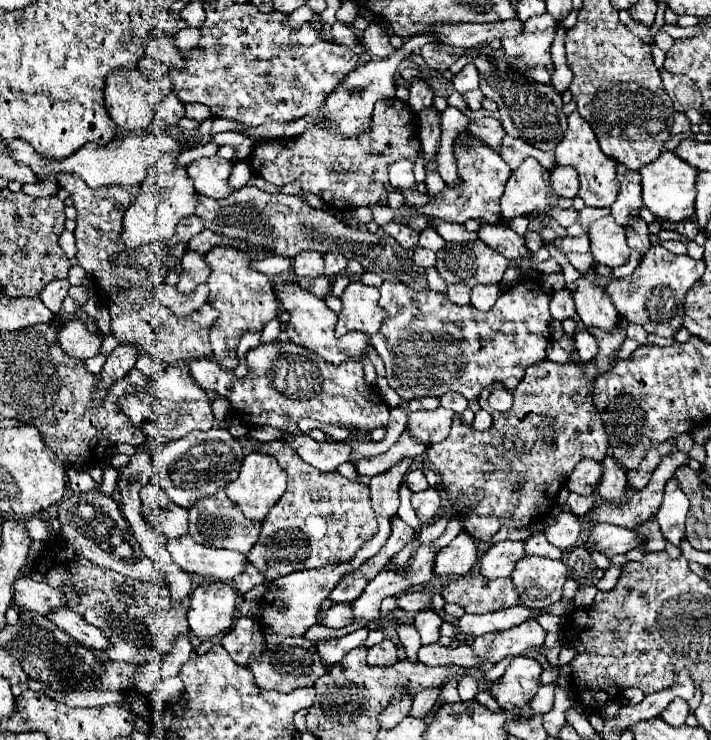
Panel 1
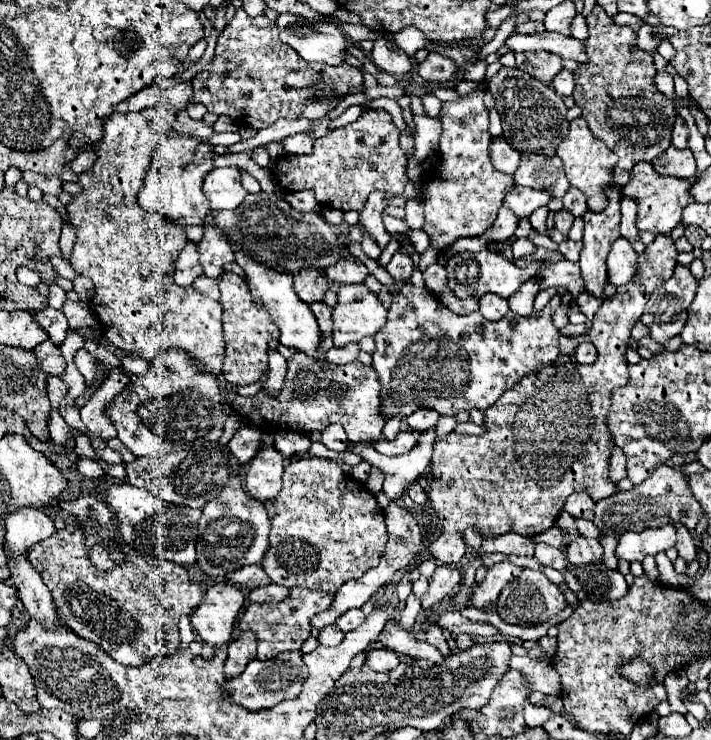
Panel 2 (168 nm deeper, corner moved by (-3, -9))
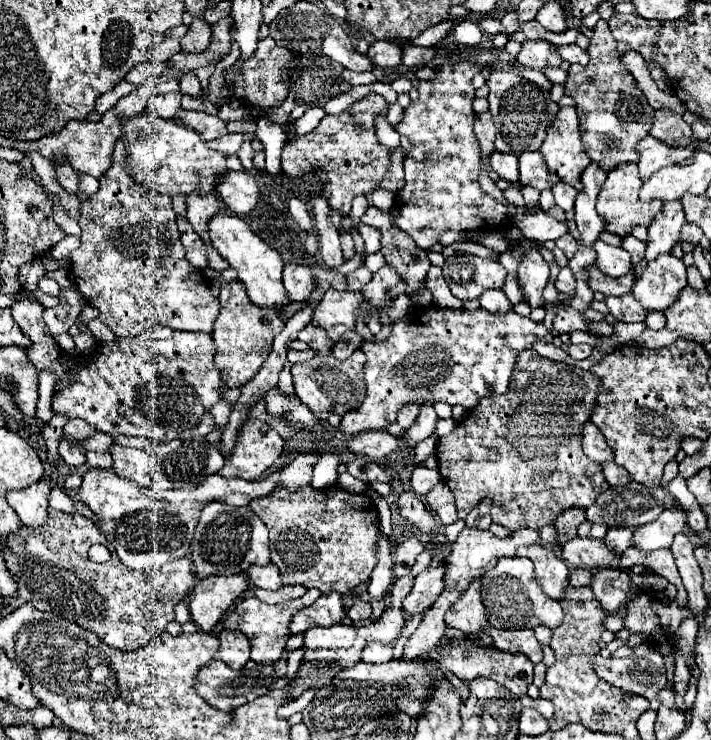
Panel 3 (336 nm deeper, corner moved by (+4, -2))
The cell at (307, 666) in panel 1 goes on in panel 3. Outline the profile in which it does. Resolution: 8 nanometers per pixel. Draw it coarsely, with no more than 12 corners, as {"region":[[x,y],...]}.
{"region":[[221,660],[199,670],[195,690],[231,712],[277,682],[273,664],[231,670]]}

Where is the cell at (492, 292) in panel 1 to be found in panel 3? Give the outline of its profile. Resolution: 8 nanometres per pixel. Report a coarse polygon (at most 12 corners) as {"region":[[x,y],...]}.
{"region":[[485,290],[481,308],[503,314],[513,308],[501,290]]}

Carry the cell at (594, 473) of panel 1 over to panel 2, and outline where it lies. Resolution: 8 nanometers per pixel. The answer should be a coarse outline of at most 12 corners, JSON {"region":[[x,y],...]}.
{"region":[[584,493],[570,495],[564,509],[572,517],[594,519],[594,503]]}

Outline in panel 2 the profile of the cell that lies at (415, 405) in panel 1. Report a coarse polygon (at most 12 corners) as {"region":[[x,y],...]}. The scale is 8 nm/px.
{"region":[[428,409],[414,411],[406,421],[412,431],[434,427],[440,415]]}

